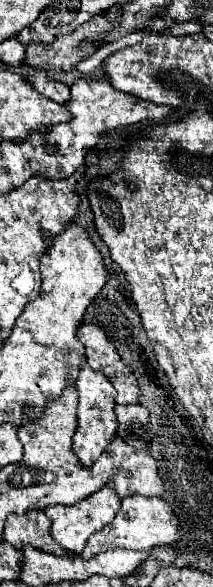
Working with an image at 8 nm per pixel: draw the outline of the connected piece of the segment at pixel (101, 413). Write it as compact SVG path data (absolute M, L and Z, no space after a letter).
M84 363L80 377L76 381L76 389L78 389L78 429L74 433L74 453L78 455L80 463L90 467L92 461L96 461L100 457L100 453L104 451L104 447L112 441L118 421L114 415L114 387L112 383L106 379L106 375L102 375L102 371L92 371L88 367L88 363Z

